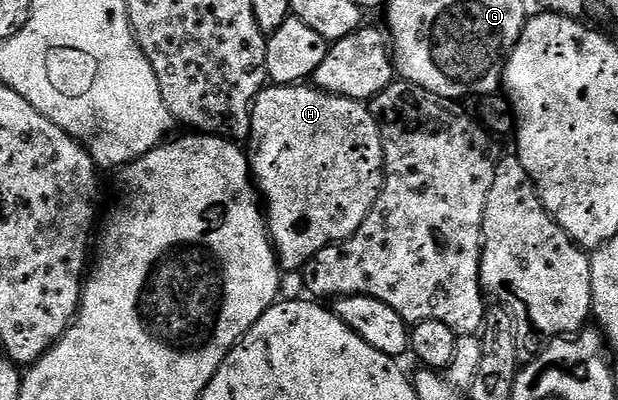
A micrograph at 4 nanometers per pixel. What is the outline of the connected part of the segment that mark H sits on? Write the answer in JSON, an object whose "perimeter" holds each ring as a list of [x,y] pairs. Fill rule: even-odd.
{"perimeter":[[[297,84],[294,86],[265,85],[255,102],[252,103],[252,133],[250,143],[250,165],[252,177],[257,191],[262,195],[263,205],[266,207],[268,230],[272,233],[272,244],[276,248],[276,256],[285,271],[303,271],[308,263],[322,248],[333,246],[335,242],[345,242],[368,219],[368,214],[375,208],[380,199],[380,192],[384,188],[384,141],[380,135],[380,126],[376,117],[365,103],[356,102],[352,98],[343,98],[328,94],[325,90],[318,90],[311,84]]]}

